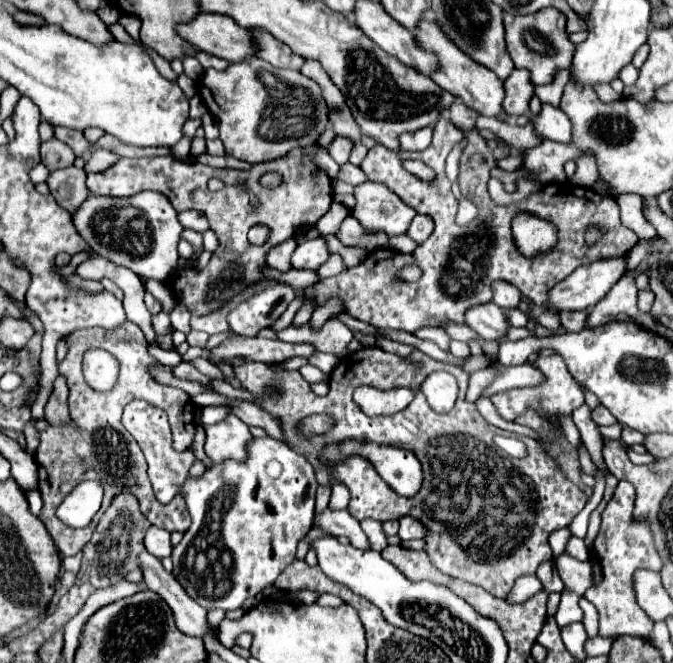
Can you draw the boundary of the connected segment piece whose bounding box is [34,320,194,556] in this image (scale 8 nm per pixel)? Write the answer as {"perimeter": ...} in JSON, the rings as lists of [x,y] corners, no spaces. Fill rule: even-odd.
{"perimeter":[[[126,320],[118,330],[102,330],[102,328],[84,328],[76,330],[70,334],[70,350],[66,358],[58,364],[60,374],[66,378],[70,396],[68,396],[68,406],[70,406],[70,416],[78,424],[78,430],[72,428],[60,428],[60,426],[50,426],[40,434],[40,446],[34,454],[36,464],[38,464],[38,476],[40,476],[40,494],[44,500],[42,508],[42,522],[46,524],[48,532],[52,534],[56,546],[64,556],[74,556],[78,554],[86,542],[92,538],[94,528],[98,526],[98,520],[110,506],[114,494],[122,490],[130,490],[140,502],[142,514],[158,528],[164,528],[168,532],[180,530],[186,532],[190,528],[190,514],[186,510],[186,502],[182,496],[176,496],[170,504],[160,504],[154,498],[148,474],[146,474],[146,460],[144,454],[134,442],[134,438],[126,432],[122,426],[122,410],[128,402],[140,398],[140,400],[150,400],[152,406],[162,408],[167,412],[169,424],[173,436],[173,448],[176,451],[184,451],[192,444],[194,438],[194,408],[192,400],[188,394],[180,388],[168,386],[168,384],[158,384],[154,376],[150,374],[152,366],[158,366],[158,360],[150,356],[148,352],[148,340],[144,338],[142,330],[138,324]],[[86,348],[106,348],[110,354],[114,354],[120,362],[120,378],[116,386],[110,392],[94,392],[82,376],[82,354]],[[100,478],[100,484],[104,488],[104,502],[100,512],[94,516],[92,524],[86,528],[70,528],[62,524],[54,512],[56,506],[84,480],[94,480]]]}

